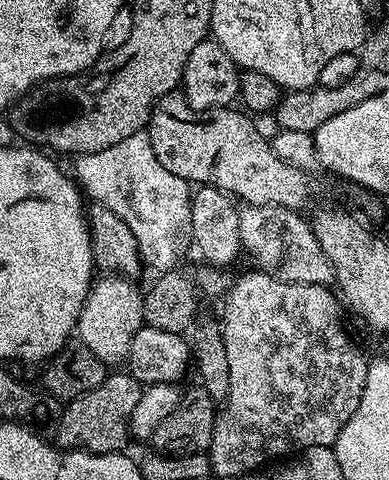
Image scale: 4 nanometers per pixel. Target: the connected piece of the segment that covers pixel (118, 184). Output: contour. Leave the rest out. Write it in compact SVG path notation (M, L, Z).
M148 131L136 132L115 146L109 147L105 151L96 151L95 154L76 157L73 164L74 179L78 187L94 203L103 204L109 210L114 211L123 222L130 227L135 235L135 240L140 246L142 261L149 267L155 268L157 272L170 271L174 269L181 256L181 246L183 244L183 232L189 228L190 210L192 208L192 191L188 181L172 174L164 169L159 163L159 158L155 156L154 148Z

